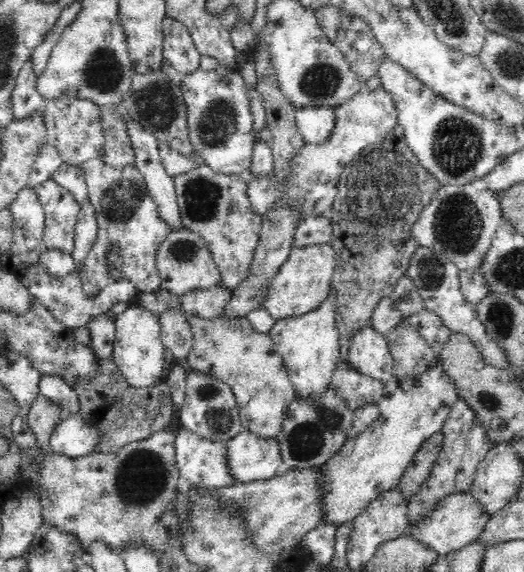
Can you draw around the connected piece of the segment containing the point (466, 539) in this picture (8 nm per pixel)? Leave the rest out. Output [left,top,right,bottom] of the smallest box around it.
[407,491,490,556]

